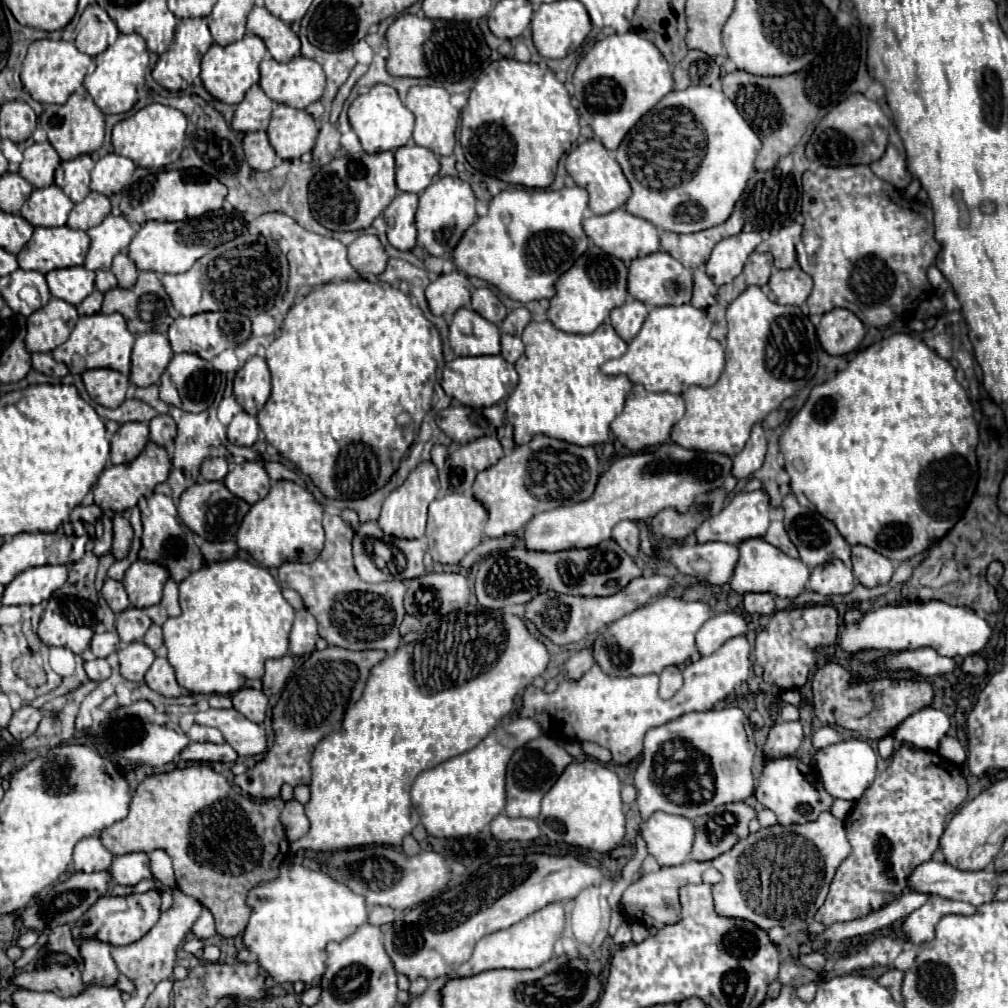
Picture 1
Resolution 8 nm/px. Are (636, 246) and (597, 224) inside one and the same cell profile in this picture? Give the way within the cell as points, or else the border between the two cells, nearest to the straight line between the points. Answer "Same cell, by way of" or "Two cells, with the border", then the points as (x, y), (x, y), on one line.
Same cell, by way of (609, 219)

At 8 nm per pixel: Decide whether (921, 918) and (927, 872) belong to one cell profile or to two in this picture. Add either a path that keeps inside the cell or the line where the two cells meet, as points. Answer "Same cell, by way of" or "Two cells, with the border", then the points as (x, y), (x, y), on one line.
Two cells, with the border (929, 896), (939, 895), (940, 897), (945, 897), (946, 899), (965, 901), (968, 903), (972, 903), (972, 905), (977, 908)

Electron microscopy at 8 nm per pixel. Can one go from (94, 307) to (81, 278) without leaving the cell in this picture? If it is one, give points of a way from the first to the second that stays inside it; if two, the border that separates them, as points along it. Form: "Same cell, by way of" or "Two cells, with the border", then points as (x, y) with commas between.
Two cells, with the border (77, 306), (80, 306), (80, 303), (82, 303), (82, 301), (84, 301), (84, 299), (86, 299), (88, 295), (91, 295), (92, 291), (95, 290)

